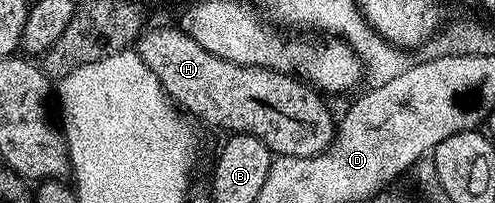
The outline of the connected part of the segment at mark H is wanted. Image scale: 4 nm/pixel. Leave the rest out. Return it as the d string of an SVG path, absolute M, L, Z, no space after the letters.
M163 26L161 28L148 29L144 31L136 43L135 49L144 63L147 64L151 72L154 72L157 79L159 79L161 86L164 88L166 94L170 99L180 108L184 110L186 115L198 118L201 122L206 122L209 126L218 126L219 129L225 130L229 134L250 134L259 140L263 140L263 144L267 144L267 148L272 150L277 156L299 156L306 158L307 156L315 156L322 154L324 150L329 149L333 145L333 136L335 133L335 117L329 111L329 106L324 97L318 91L314 90L308 82L302 82L300 78L292 74L284 74L278 70L268 70L262 66L240 66L231 60L223 60L219 56L215 56L211 52L207 52L207 48L203 48L200 44L195 44L195 40L191 40L186 33L180 30L180 27Z

